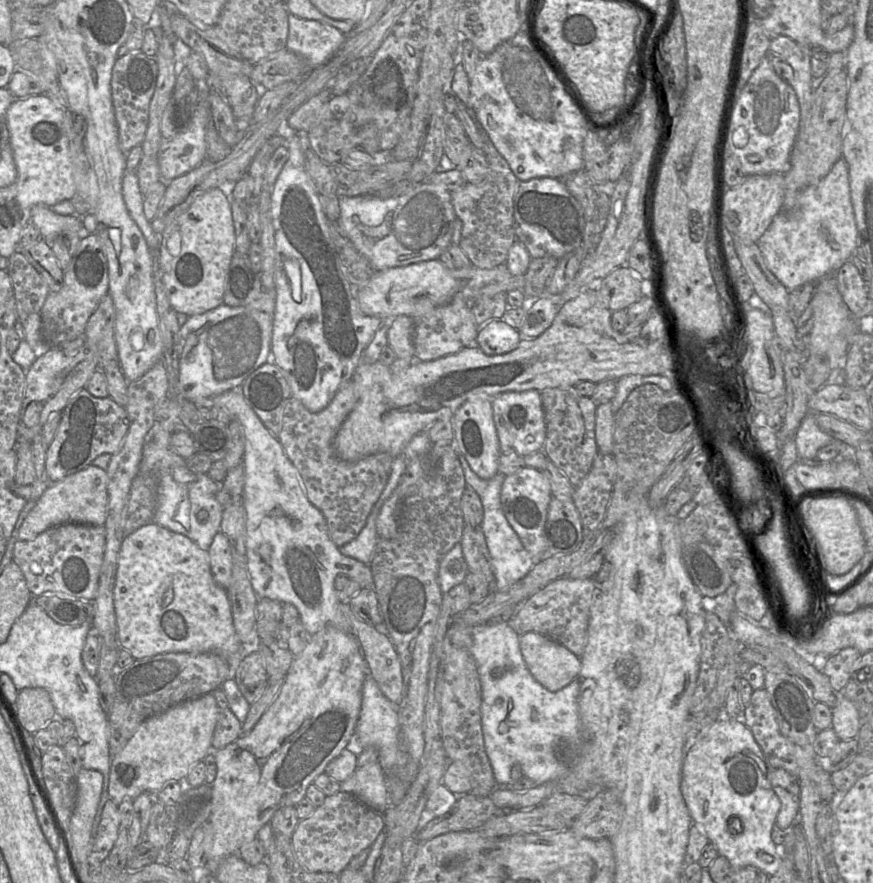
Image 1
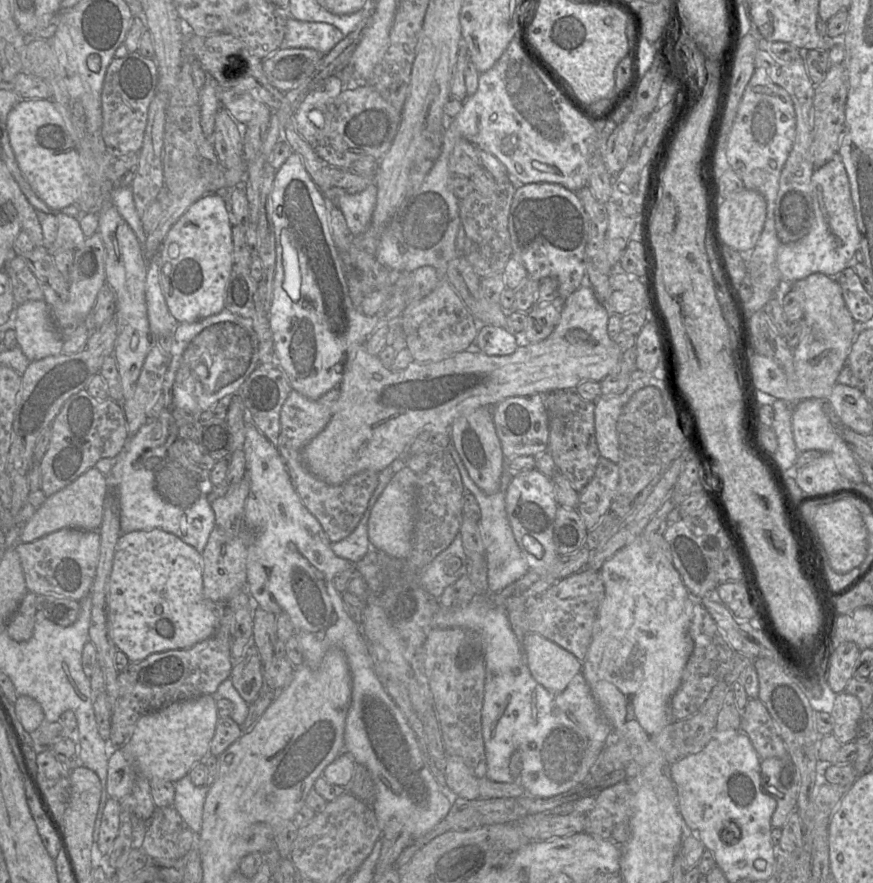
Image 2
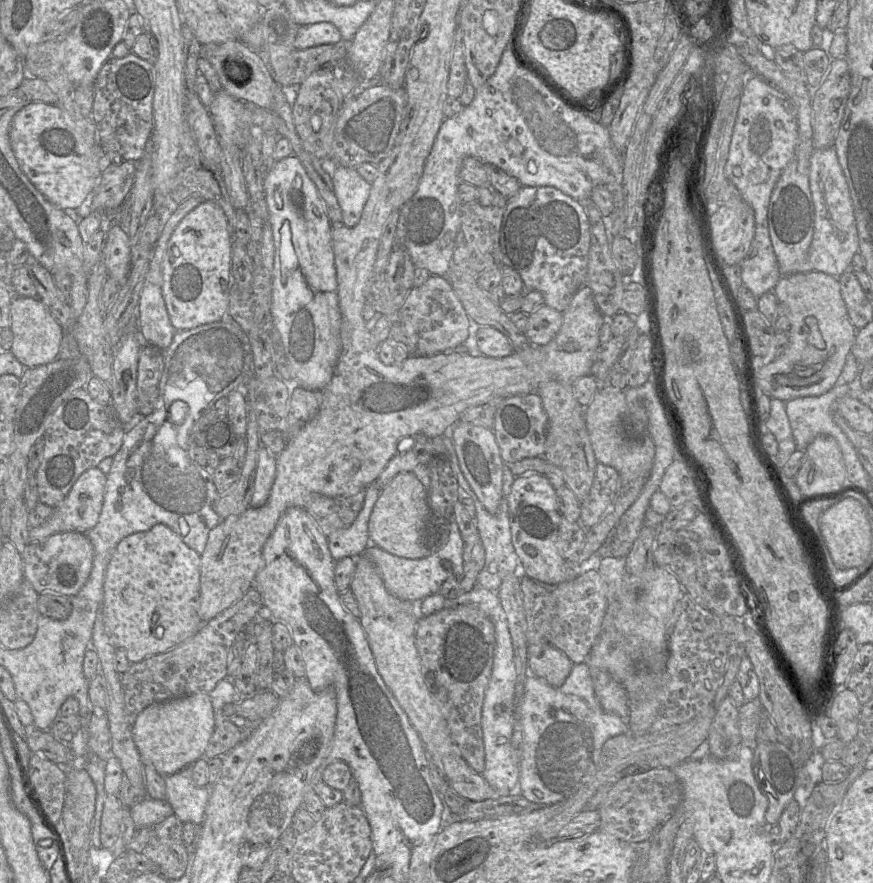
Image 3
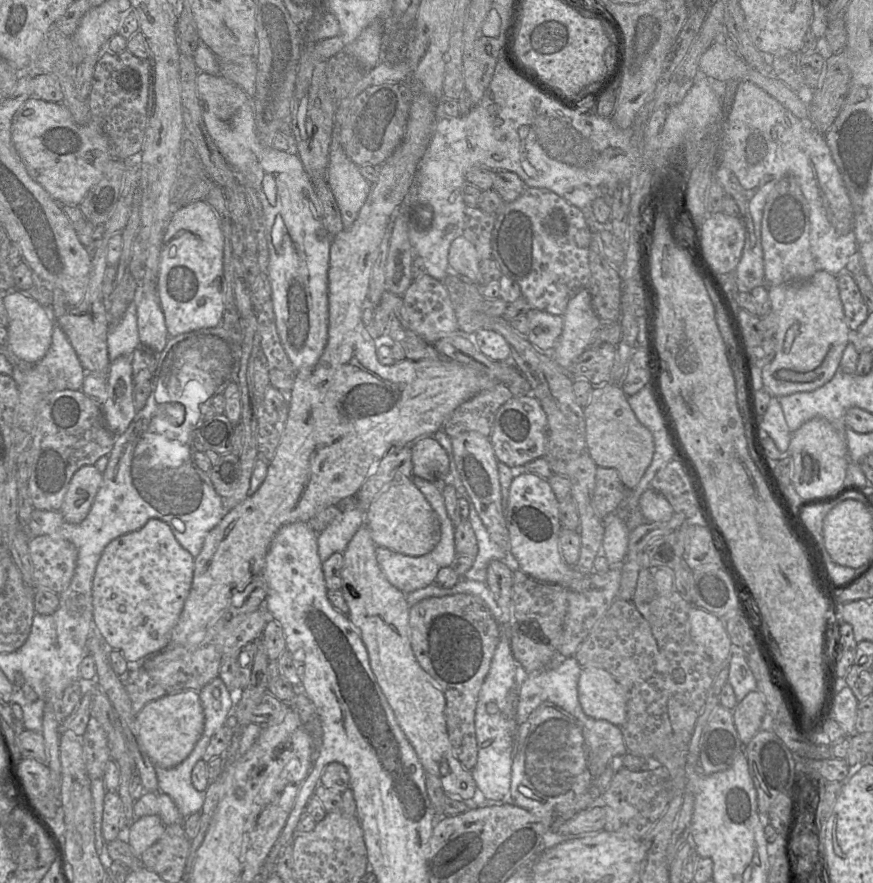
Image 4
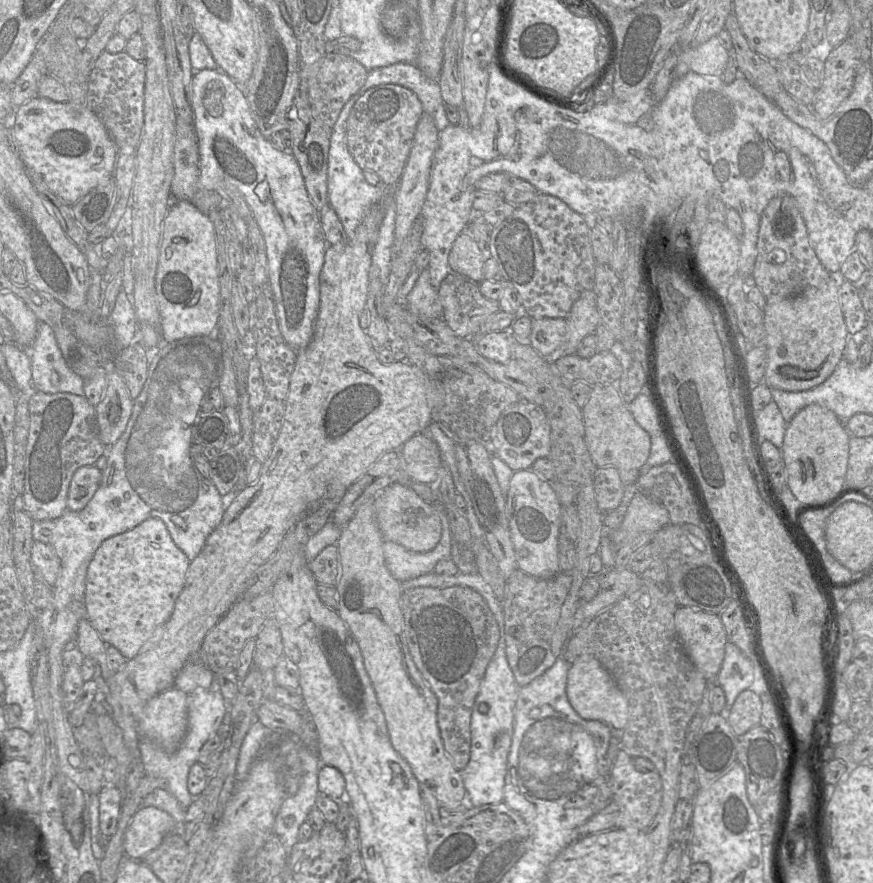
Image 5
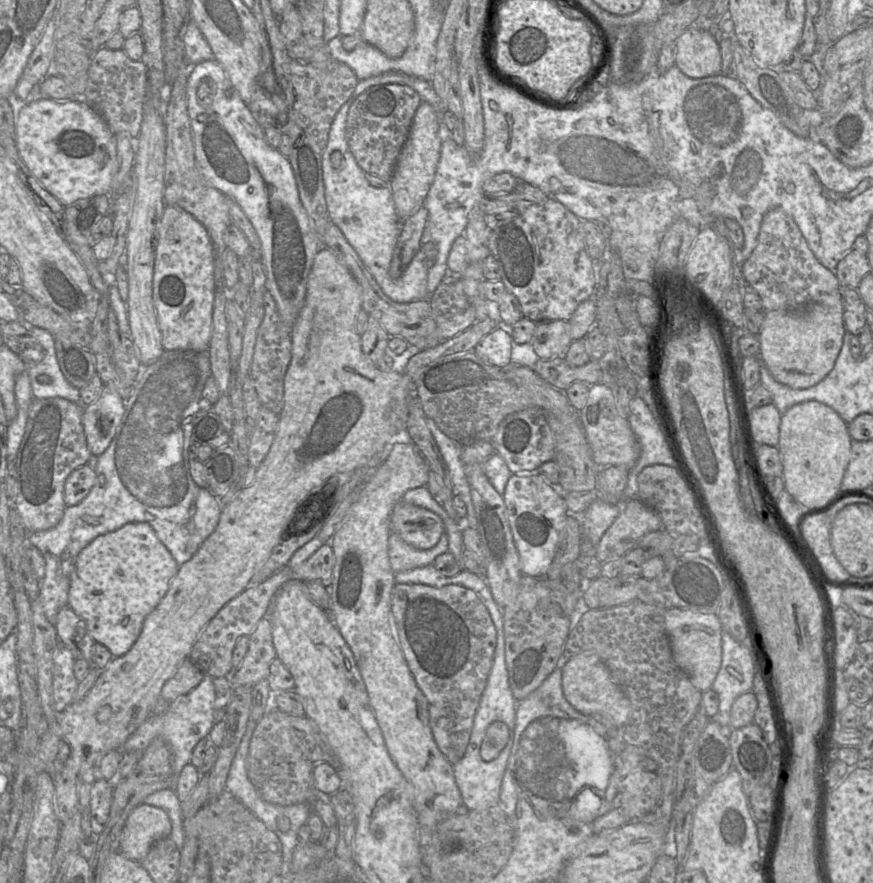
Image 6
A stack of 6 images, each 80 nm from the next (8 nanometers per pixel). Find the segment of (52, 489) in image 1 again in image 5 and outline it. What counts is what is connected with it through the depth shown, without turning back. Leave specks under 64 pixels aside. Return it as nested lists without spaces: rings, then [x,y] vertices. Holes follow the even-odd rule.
[[[95,465],[78,468],[72,478],[67,495],[67,509],[82,510],[92,499],[102,479],[102,471]]]

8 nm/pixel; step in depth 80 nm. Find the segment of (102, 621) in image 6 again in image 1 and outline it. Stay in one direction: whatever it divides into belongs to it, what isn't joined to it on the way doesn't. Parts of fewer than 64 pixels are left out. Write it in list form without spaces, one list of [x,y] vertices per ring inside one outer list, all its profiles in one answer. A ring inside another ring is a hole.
[[[151,522],[139,527],[130,535],[126,536],[122,541],[118,555],[118,566],[113,590],[113,600],[116,617],[116,632],[120,647],[129,651],[135,660],[168,652],[211,652],[227,659],[231,664],[233,673],[237,659],[240,659],[241,655],[243,655],[243,646],[233,625],[233,616],[227,589],[222,588],[215,582],[211,573],[208,551],[202,550],[195,542],[181,533],[176,533],[157,523]]]

